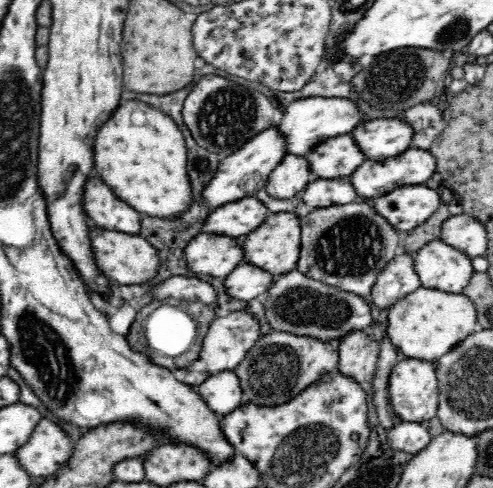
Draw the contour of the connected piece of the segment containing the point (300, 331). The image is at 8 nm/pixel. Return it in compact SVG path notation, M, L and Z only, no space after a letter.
M297 270L278 276L261 298L260 322L268 323L268 332L287 332L337 343L356 331L367 331L372 322L370 306L361 296L307 278Z

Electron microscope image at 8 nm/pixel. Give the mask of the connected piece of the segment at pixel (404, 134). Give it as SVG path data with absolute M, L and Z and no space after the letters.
M379 118L358 123L350 136L365 158L380 162L409 150L413 132L412 127L400 119Z

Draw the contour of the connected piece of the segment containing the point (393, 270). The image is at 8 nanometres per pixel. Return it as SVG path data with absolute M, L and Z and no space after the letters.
M398 253L378 274L368 298L380 309L388 309L412 291L421 288L414 269L414 259L406 253Z

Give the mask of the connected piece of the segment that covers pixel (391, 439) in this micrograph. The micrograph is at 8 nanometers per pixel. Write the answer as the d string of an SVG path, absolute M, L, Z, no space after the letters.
M401 422L386 428L386 441L392 451L405 453L419 452L430 444L430 434L426 425L416 422Z

